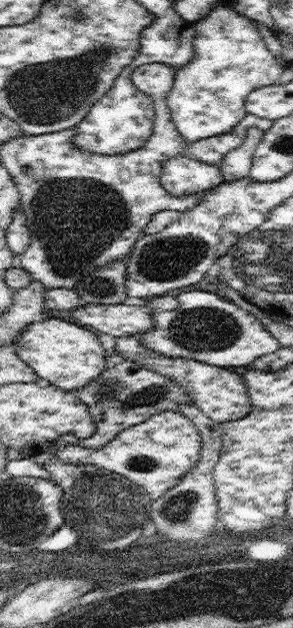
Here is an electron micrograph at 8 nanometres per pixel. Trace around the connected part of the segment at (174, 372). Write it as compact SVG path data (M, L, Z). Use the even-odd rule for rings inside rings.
M133 336L116 337L114 348L116 349L115 358L136 361L138 364L143 364L145 367L158 371L161 375L175 380L178 384L186 385L193 403L207 417L210 417L217 423L222 424L226 421L233 421L237 418L245 417L249 413L250 397L246 392L241 370L231 372L229 368L209 365L209 363L187 359L186 357L171 359L166 355L159 355L156 351L143 347L141 340L137 340Z

